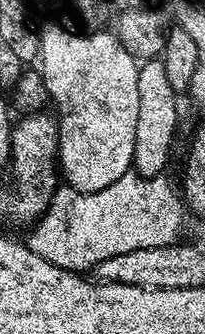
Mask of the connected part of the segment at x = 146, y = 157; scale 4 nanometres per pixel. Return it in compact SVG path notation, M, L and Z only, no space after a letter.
M160 58L144 60L138 66L139 81L139 112L135 131L135 153L133 154L133 169L136 174L145 178L162 174L171 155L179 109L177 107L178 92L168 83L167 71L163 68Z

